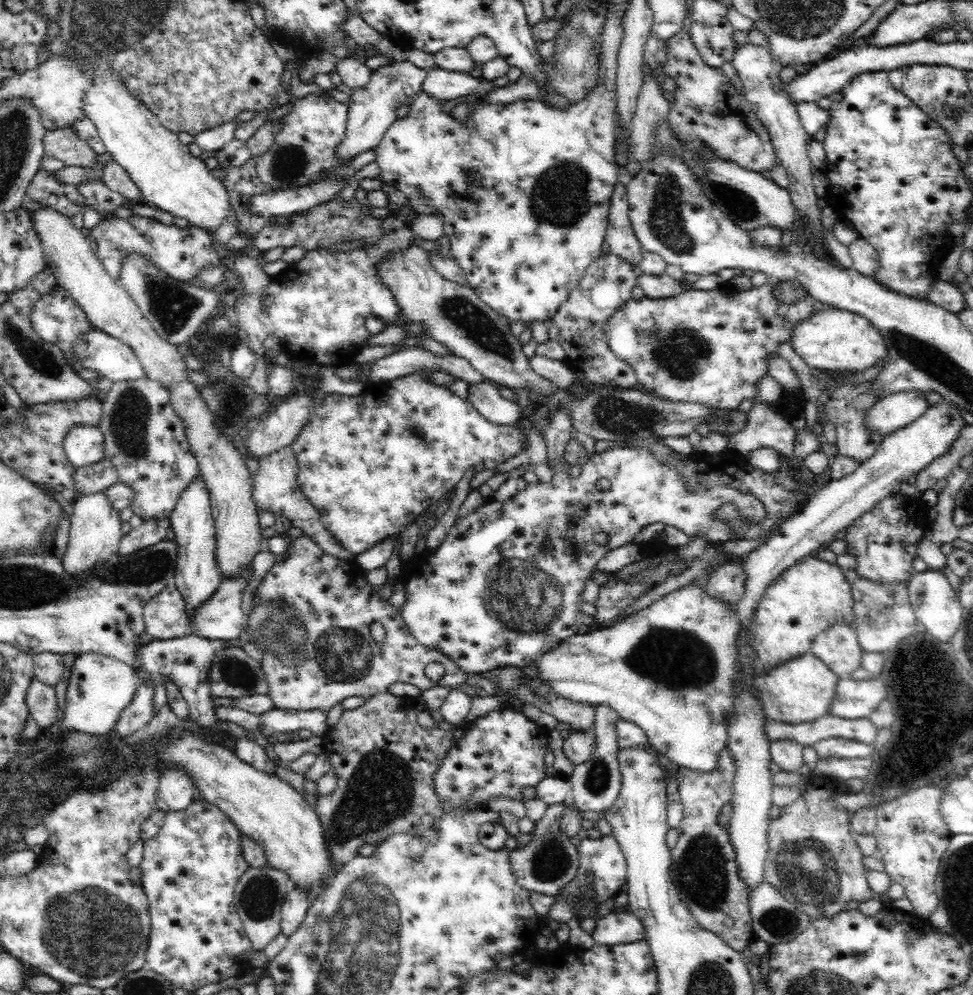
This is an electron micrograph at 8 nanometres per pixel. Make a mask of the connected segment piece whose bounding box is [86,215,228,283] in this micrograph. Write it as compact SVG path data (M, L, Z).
M136 215L128 220L114 218L114 220L102 221L91 228L91 233L86 238L108 274L116 280L121 258L130 253L142 253L146 257L150 257L152 263L162 268L172 278L190 283L193 276L198 274L202 267L210 264L226 265L225 262L228 257L216 248L213 237L204 234L199 228L190 225L182 228L175 223L164 225L156 219Z

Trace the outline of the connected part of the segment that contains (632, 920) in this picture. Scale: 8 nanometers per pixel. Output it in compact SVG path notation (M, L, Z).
M627 913L614 914L598 922L594 942L597 946L612 947L631 944L644 938L644 927L636 916Z

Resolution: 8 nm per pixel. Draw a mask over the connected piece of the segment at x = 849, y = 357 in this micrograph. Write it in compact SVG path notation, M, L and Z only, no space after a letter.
M822 305L794 324L787 341L810 369L860 372L879 358L887 360L885 342L866 318L830 305Z

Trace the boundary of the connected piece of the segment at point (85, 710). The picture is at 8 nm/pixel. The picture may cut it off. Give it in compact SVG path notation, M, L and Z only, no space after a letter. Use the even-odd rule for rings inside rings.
M84 653L77 656L69 681L66 709L60 718L59 730L73 728L78 732L94 736L112 732L120 713L132 702L138 686L136 674L133 674L129 666L112 657L96 653Z

